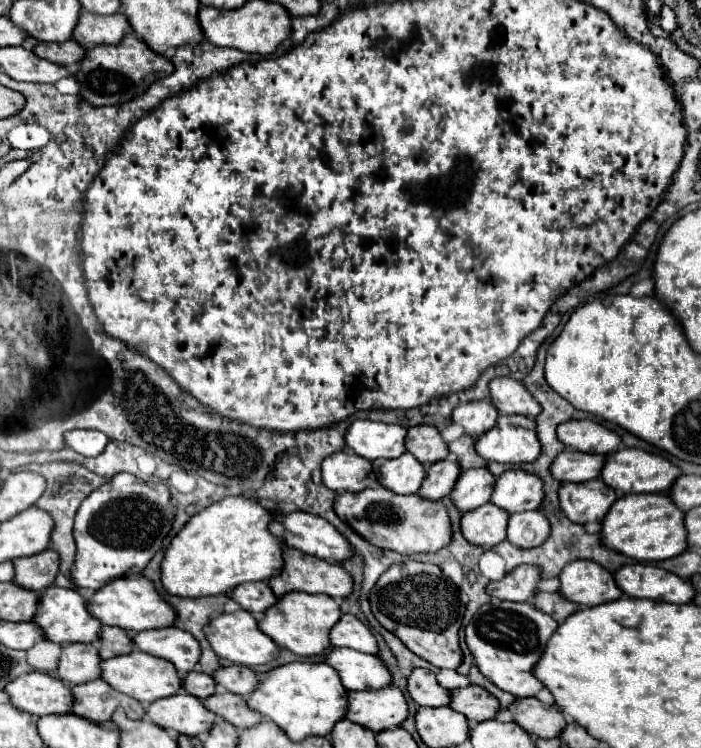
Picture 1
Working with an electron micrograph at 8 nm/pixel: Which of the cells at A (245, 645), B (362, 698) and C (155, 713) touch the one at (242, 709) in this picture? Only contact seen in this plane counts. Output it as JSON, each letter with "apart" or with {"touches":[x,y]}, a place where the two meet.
{"A":"apart","B":"apart","C":{"touches":[209,708]}}

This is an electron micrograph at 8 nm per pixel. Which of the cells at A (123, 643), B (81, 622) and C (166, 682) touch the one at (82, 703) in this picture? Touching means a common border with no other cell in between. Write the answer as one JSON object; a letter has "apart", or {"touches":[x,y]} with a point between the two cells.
{"A":"apart","B":"apart","C":{"touches":[123,693]}}

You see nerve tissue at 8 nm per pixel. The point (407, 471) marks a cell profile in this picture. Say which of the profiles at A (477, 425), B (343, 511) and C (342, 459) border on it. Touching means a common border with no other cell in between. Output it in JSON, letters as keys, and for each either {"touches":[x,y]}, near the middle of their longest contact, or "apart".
{"A":"apart","B":{"touches":[395,492]},"C":{"touches":[375,472]}}

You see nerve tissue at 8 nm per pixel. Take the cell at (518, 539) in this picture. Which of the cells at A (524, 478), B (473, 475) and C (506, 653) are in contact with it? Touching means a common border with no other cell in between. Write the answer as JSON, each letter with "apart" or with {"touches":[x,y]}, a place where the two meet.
{"A":{"touches":[524,510]},"B":"apart","C":"apart"}

